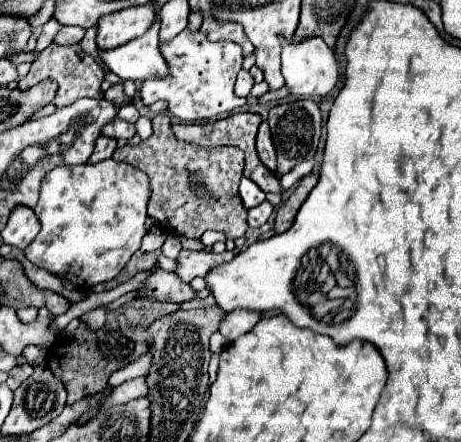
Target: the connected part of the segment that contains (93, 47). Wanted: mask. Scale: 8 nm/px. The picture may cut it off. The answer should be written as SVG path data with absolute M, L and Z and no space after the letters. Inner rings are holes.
M93 26L93 28L89 28L87 30L87 34L85 34L85 38L81 40L81 48L89 54L89 56L93 56L97 62L99 62L99 66L101 66L101 58L97 58L97 42L95 42L95 36L93 34L97 34L97 26Z

